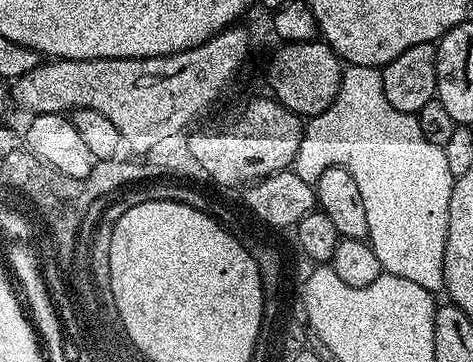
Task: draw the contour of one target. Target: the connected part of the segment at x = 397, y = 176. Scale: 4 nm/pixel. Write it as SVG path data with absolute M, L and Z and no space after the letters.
M345 64L342 83L338 87L334 103L330 103L330 107L326 107L326 111L316 117L307 118L302 143L294 162L294 172L303 181L315 183L322 171L335 165L341 165L346 171L350 171L350 175L354 175L354 183L358 183L362 207L366 207L366 240L374 255L378 255L381 270L402 279L410 279L410 283L426 287L430 294L439 294L444 288L446 231L454 179L450 175L450 166L446 164L443 145L430 143L430 139L422 135L422 127L418 127L416 114L390 107L386 100L386 91L382 91L380 69Z

